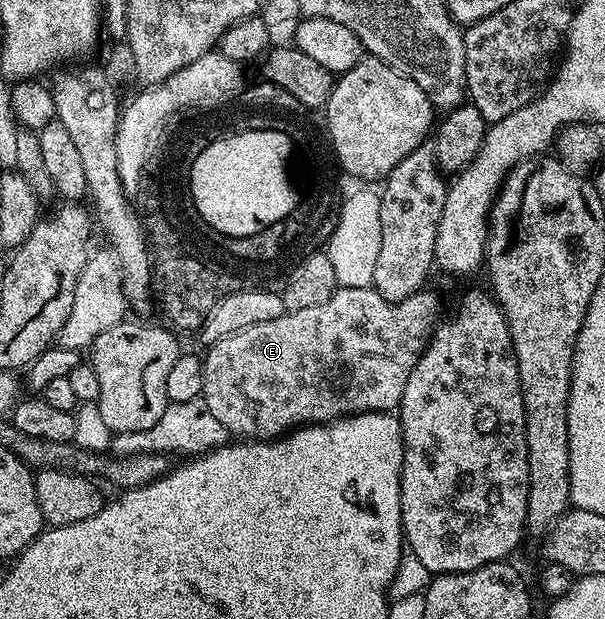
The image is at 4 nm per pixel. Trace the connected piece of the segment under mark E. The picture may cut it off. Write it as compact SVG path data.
M337 286L336 291L330 297L330 301L322 301L322 305L310 305L310 309L298 309L297 311L285 311L282 317L274 317L274 321L265 321L258 325L250 325L250 329L238 329L238 333L230 333L230 337L222 337L222 341L211 344L207 348L208 352L203 352L202 358L204 360L204 368L202 369L202 398L206 409L210 409L210 413L214 413L214 417L224 428L229 431L233 436L236 437L247 437L252 441L272 441L277 437L301 426L311 425L313 423L331 423L332 420L341 417L347 417L349 415L364 415L368 411L386 411L389 413L395 412L400 406L402 401L402 393L406 393L406 381L410 381L410 373L414 369L414 365L420 360L420 354L424 352L425 347L428 346L428 340L437 326L438 320L441 318L440 315L440 299L435 295L431 289L425 289L419 291L416 295L406 297L406 301L401 303L391 303L386 301L386 297L382 297L375 289L371 287L359 287L358 289L350 289L349 287Z

